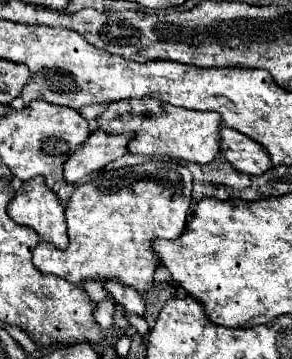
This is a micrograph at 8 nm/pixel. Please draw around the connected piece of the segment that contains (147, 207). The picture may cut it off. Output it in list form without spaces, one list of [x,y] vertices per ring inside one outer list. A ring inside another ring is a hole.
[[[150,160],[120,170],[106,170],[98,178],[80,184],[66,206],[70,244],[66,250],[40,242],[34,248],[34,266],[42,274],[60,276],[72,284],[86,278],[114,278],[138,292],[148,292],[154,284],[158,260],[152,252],[154,238],[178,238],[188,222],[192,200],[192,174],[162,160]]]

